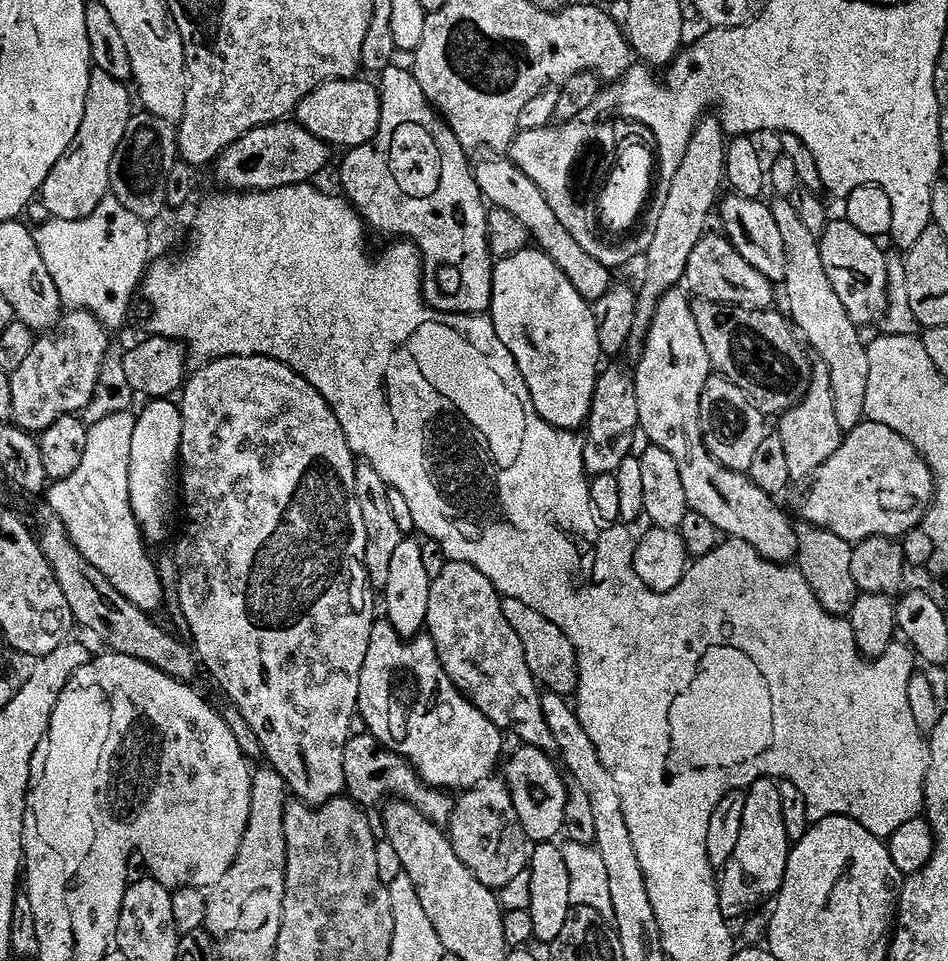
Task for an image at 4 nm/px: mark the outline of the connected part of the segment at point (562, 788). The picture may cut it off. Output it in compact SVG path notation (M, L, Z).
M524 746L519 750L521 752L505 766L502 773L509 790L512 791L512 805L529 841L555 841L557 839L555 836L559 837L564 831L564 807L568 801L565 777L561 769L551 759L545 757L541 748Z

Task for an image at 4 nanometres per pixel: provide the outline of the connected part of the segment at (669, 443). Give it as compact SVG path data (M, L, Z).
M670 291L658 302L644 340L644 353L638 357L637 364L640 365L634 368L634 379L643 435L648 435L655 447L666 450L666 454L674 458L682 474L689 509L714 522L717 532L754 546L754 550L772 564L791 565L798 552L793 521L788 521L787 514L776 508L772 501L775 499L760 489L751 476L722 466L704 445L700 429L700 396L714 369L710 354L706 354L702 334L698 334L698 322L694 322L687 291Z

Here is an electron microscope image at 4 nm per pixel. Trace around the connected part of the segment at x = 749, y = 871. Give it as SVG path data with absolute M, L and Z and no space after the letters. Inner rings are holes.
M771 778L755 780L744 792L744 801L746 810L742 814L742 834L738 834L738 846L718 876L722 914L729 922L755 913L759 904L767 900L769 903L775 897L784 881L790 851L777 781Z

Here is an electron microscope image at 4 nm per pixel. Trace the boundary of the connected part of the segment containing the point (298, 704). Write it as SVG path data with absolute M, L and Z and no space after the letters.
M227 356L221 360L207 361L203 366L191 373L187 377L179 397L180 417L182 418L182 442L180 443L180 462L178 465L178 480L182 485L182 520L184 516L184 533L180 536L180 541L176 544L176 568L180 571L180 612L184 615L184 620L188 623L188 628L192 631L191 643L198 657L199 663L208 667L208 672L220 683L220 688L229 696L231 703L246 718L250 730L258 734L258 742L264 751L263 759L267 761L273 770L284 780L285 785L293 797L299 803L319 806L331 800L341 799L346 792L346 774L344 773L344 751L353 731L352 719L355 721L358 716L360 706L360 679L362 678L362 666L366 662L366 650L370 650L370 634L372 627L376 625L378 619L378 596L372 593L374 587L370 579L364 559L366 558L366 522L362 522L362 510L358 510L358 498L354 494L354 474L356 473L357 457L352 455L350 446L346 442L346 434L334 414L334 410L314 390L314 386L308 384L306 378L298 375L289 364L278 362L274 358L265 356Z

